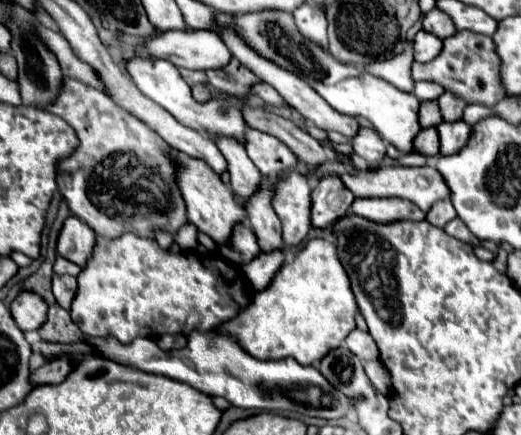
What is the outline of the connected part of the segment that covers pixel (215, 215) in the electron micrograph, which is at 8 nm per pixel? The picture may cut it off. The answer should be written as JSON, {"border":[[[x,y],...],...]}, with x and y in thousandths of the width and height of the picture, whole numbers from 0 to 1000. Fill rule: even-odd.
{"border":[[[330,345],[330,368],[342,377],[342,428],[349,437],[357,478],[361,478],[361,506],[392,538],[399,538],[418,566],[441,566],[445,529],[453,515],[480,515],[476,487],[468,469],[453,455],[453,446],[434,432],[434,423],[422,414],[411,391],[403,391],[392,372],[365,363],[342,345]]]}

